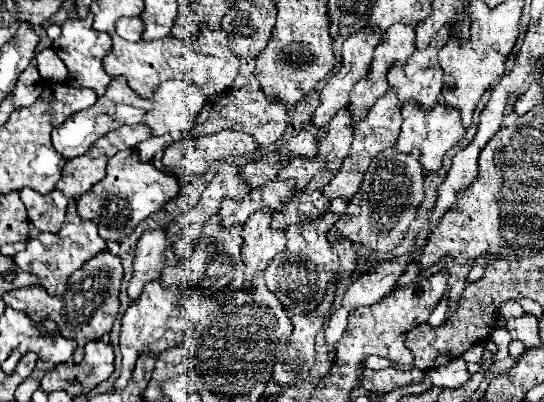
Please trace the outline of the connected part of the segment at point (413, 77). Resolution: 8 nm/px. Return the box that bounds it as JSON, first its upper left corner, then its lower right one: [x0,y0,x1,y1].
[388,28,450,110]

